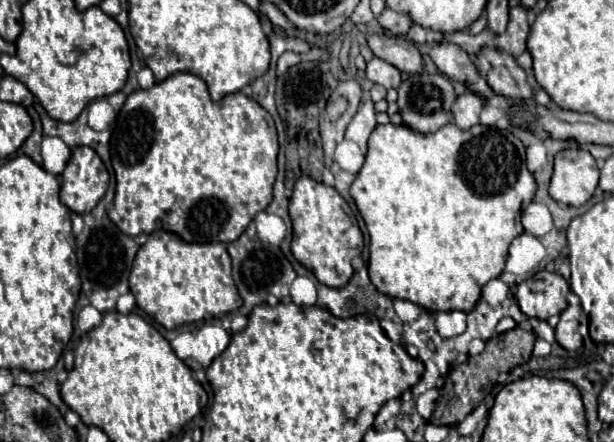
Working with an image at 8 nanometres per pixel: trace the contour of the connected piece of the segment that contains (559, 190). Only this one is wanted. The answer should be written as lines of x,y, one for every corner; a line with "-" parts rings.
564,149
554,157
554,175
550,179
550,197
580,207
598,187
598,167
584,149

